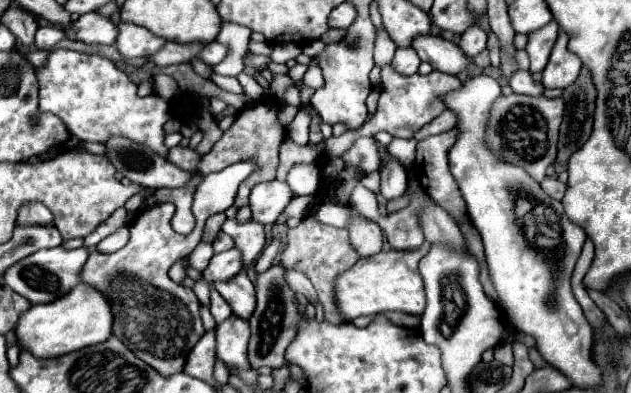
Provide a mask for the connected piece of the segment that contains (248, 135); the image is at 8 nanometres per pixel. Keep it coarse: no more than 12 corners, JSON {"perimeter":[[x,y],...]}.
{"perimeter":[[278,102],[240,110],[228,132],[200,160],[198,172],[220,172],[252,160],[236,208],[250,190],[276,178],[286,128]]}

